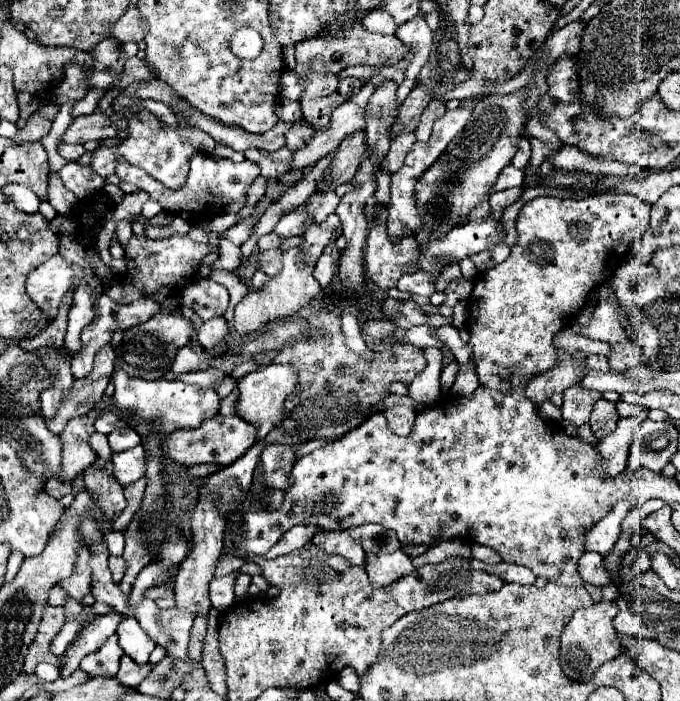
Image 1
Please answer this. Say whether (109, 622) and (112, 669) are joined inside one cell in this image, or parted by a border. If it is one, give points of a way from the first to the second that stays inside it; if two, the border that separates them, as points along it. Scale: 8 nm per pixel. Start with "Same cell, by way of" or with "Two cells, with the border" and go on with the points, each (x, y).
Two cells, with the border (79, 670), (80, 663), (84, 657), (95, 653), (110, 637), (116, 634)

